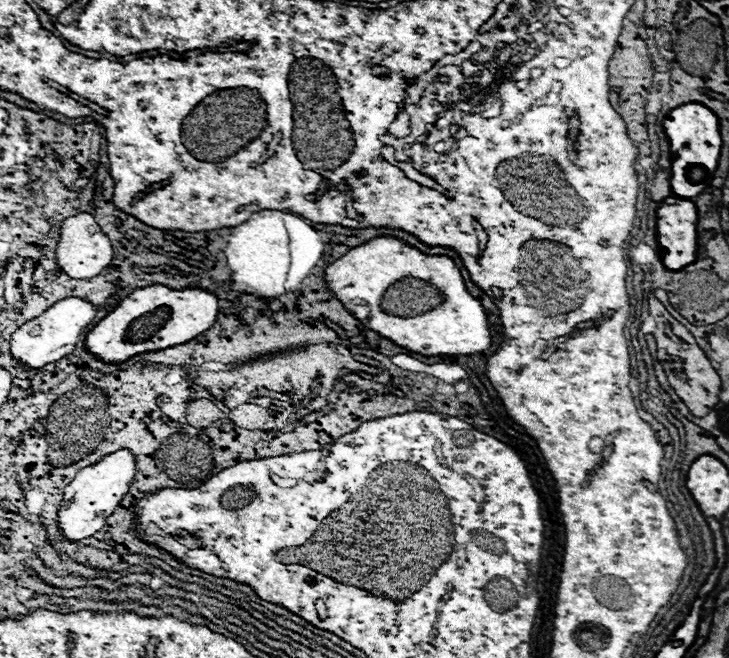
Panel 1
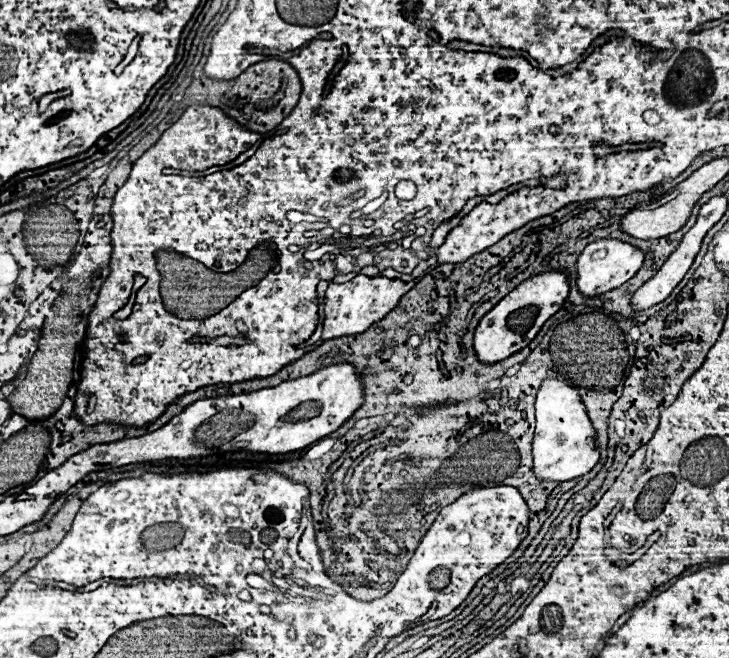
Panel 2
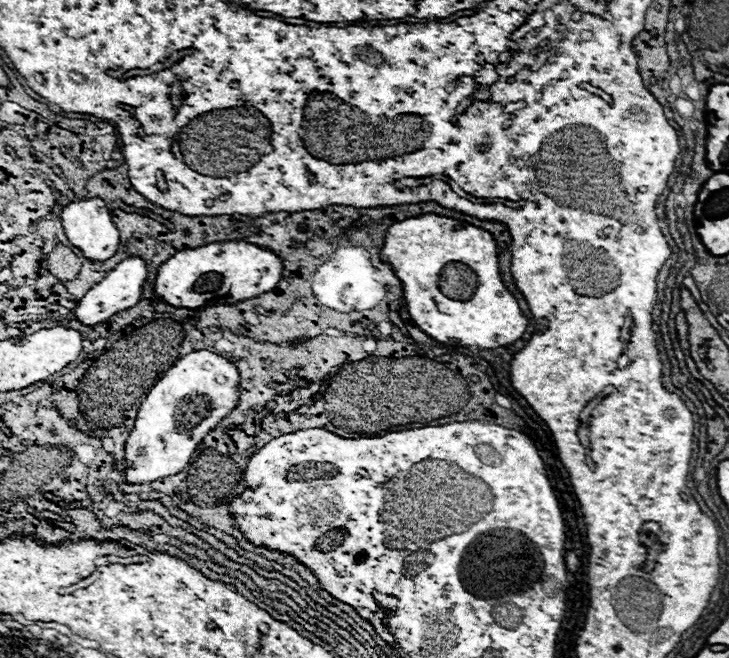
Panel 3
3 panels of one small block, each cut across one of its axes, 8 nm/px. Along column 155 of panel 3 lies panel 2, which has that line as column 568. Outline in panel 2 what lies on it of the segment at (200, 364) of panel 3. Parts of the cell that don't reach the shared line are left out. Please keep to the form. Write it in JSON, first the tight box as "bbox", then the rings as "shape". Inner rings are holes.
{"bbox":[532,380,600,482],"shape":[[[546,380],[536,398],[536,430],[532,438],[532,470],[538,480],[568,482],[590,472],[600,460],[594,428],[586,416],[578,390],[566,380]]]}

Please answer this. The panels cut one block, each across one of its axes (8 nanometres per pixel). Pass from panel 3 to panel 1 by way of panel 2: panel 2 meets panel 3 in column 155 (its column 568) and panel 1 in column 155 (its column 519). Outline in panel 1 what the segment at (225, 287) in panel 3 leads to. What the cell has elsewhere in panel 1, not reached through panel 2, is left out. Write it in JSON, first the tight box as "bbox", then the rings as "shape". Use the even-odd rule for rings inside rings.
{"bbox":[84,284,218,364],"shape":[[[160,284],[138,288],[86,334],[84,348],[106,364],[120,364],[136,354],[156,352],[194,340],[196,334],[202,334],[214,324],[216,314],[218,300],[204,290],[170,290]]]}

